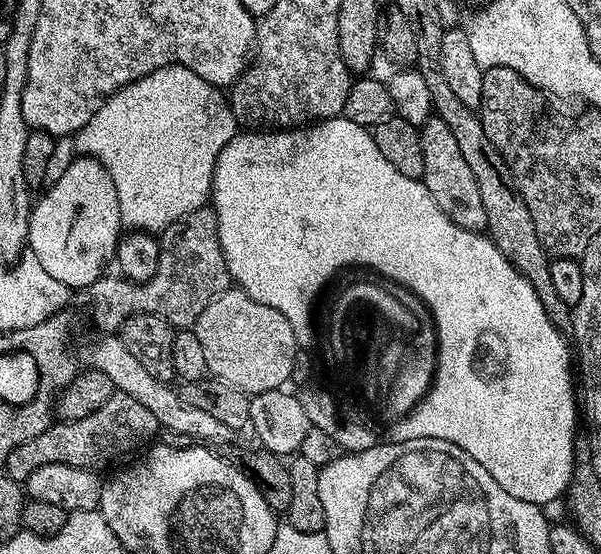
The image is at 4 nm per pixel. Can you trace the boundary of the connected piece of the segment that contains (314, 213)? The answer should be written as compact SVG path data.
M346 117L327 118L324 122L309 124L303 128L290 130L273 129L271 132L237 132L222 148L216 161L214 176L212 177L212 192L210 195L210 209L216 214L218 224L218 240L226 260L226 268L230 272L233 283L243 290L258 304L267 304L277 312L282 312L286 320L294 320L308 308L312 302L312 294L316 294L316 286L336 270L336 265L342 261L368 261L371 267L388 270L388 274L396 274L408 286L416 286L428 302L432 302L432 310L436 310L436 318L440 321L440 382L436 382L436 390L432 390L432 398L424 404L411 420L404 425L404 438L418 440L419 438L437 438L446 440L450 444L458 444L462 452L474 456L510 496L518 496L518 500L526 500L530 504L541 507L547 501L564 498L568 492L568 485L572 473L576 471L576 402L572 399L572 370L574 374L574 354L570 349L567 337L552 323L542 300L538 300L538 292L502 256L502 252L493 244L487 233L467 230L455 226L447 216L434 204L434 196L425 188L423 181L410 176L402 176L382 152L378 152L378 144L374 144L371 133L365 127L354 124Z

